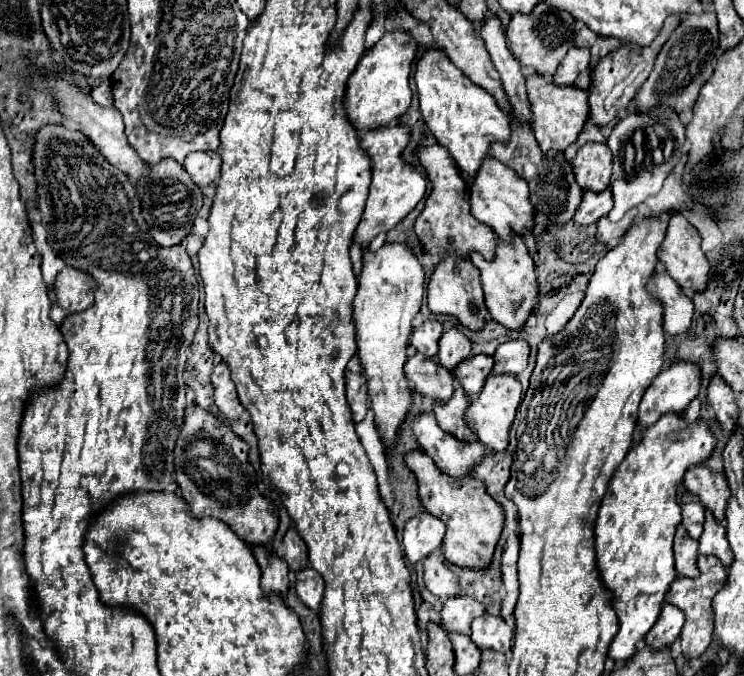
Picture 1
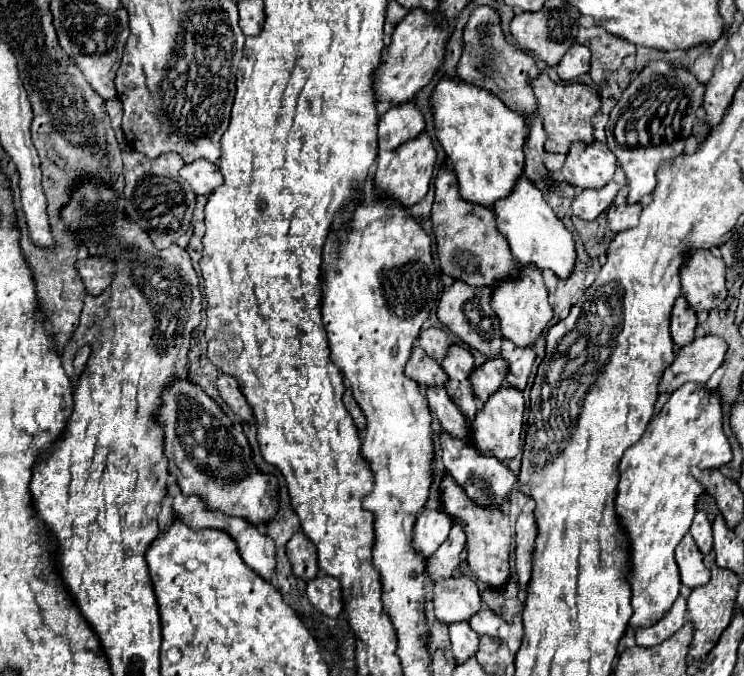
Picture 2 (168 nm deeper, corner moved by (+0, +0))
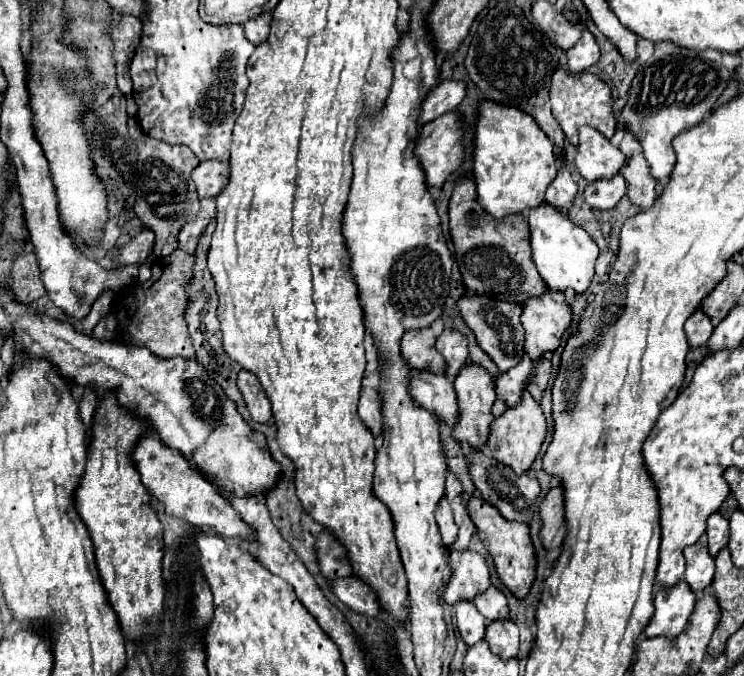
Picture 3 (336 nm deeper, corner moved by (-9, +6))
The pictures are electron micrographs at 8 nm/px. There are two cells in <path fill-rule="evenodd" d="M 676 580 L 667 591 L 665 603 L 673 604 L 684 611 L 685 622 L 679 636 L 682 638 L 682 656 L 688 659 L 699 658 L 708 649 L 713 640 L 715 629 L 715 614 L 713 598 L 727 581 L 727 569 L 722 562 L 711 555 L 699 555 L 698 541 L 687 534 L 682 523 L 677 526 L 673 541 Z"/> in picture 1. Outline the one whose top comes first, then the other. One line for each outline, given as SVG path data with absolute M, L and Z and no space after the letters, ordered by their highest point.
M682 523L677 526L673 541L673 554L677 577L694 579L700 575L698 541L687 534Z
M699 555L697 564L700 575L694 579L676 577L665 597L665 603L673 604L684 611L685 622L679 636L682 638L682 656L688 659L699 658L710 646L715 629L713 598L727 581L727 569L715 556Z

